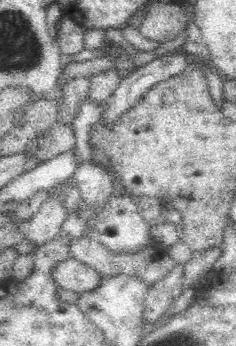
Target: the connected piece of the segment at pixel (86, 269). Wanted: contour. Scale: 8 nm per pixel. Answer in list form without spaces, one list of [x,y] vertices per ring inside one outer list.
[[[72,258],[54,265],[51,275],[58,288],[78,293],[93,291],[104,278],[95,268]]]

